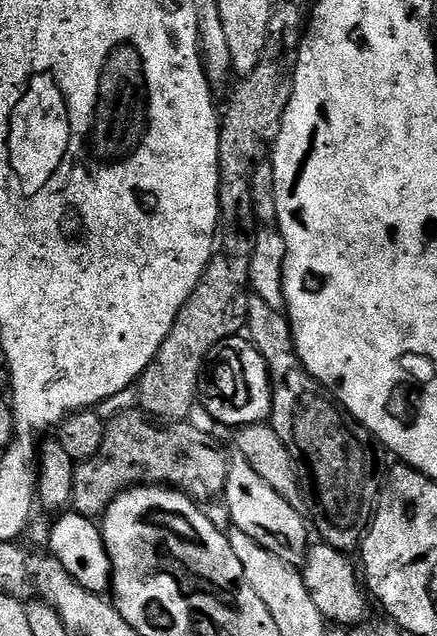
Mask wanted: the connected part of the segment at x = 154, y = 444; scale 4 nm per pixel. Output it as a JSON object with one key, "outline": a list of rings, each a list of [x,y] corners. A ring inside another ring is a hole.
{"outline":[[[136,408],[118,414],[104,427],[100,451],[75,467],[71,509],[85,518],[99,519],[99,514],[101,517],[125,491],[137,486],[165,485],[196,496],[200,490],[200,473],[204,470],[204,462],[218,457],[220,446],[212,442],[190,449],[192,442],[188,424],[180,422],[166,428],[164,426],[167,425],[153,421]]]}

